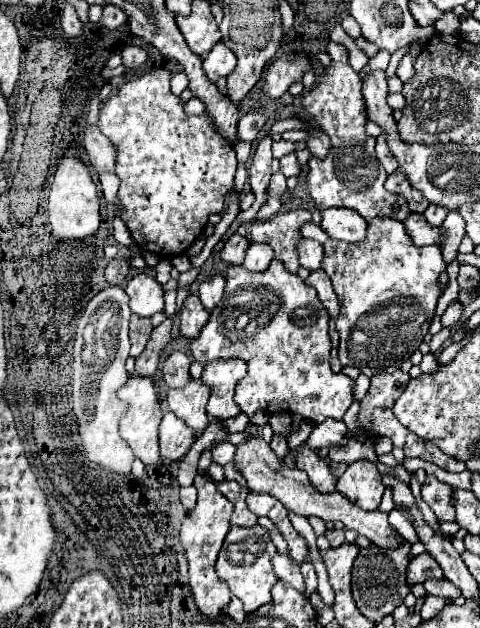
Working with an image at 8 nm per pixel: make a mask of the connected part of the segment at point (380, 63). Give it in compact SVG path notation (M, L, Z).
M380 51L376 57L369 59L368 64L359 72L361 79L376 69L386 69L388 67L388 61L390 61L390 53L388 51Z

